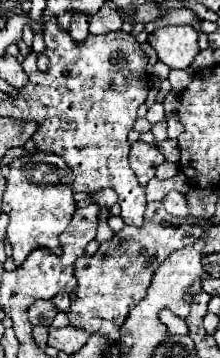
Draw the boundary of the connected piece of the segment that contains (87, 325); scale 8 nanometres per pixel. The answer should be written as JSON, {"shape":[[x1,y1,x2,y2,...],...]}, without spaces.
{"shape":[[162,202,146,204,146,214,142,226,124,226,108,242,102,242,98,252,80,256,74,264,74,274,78,280,76,298,68,310,70,324,84,328,88,332,100,332,110,340,118,340,122,322,128,316,128,306,140,302,146,296,154,270,176,250,188,246,192,240,202,236,202,228,190,226,186,218,182,224,170,216]]}

